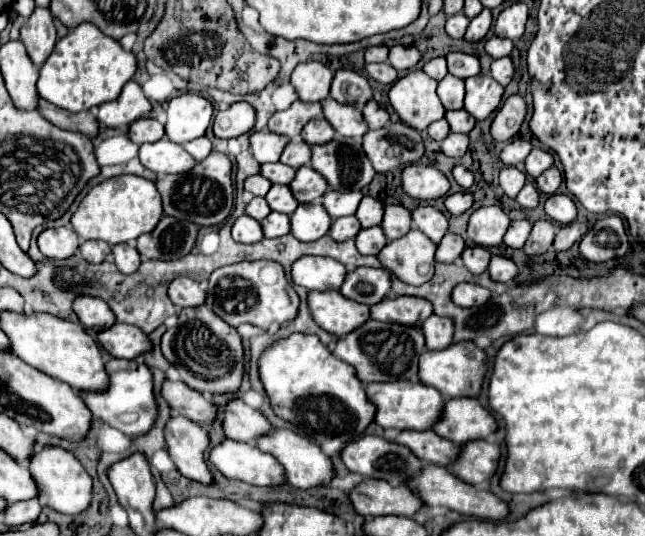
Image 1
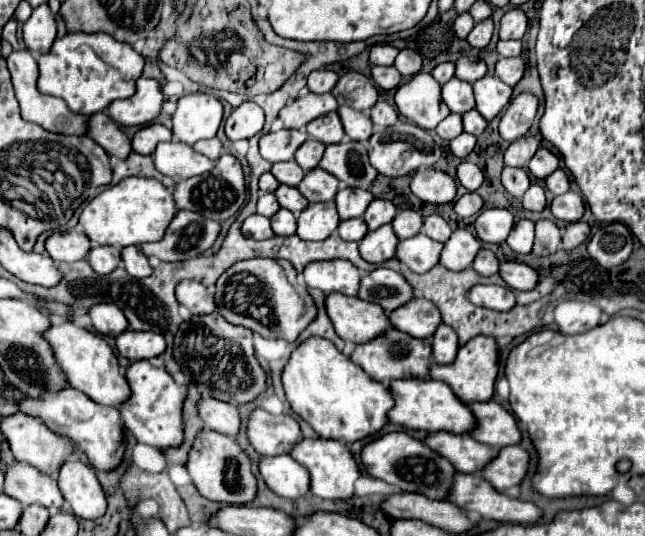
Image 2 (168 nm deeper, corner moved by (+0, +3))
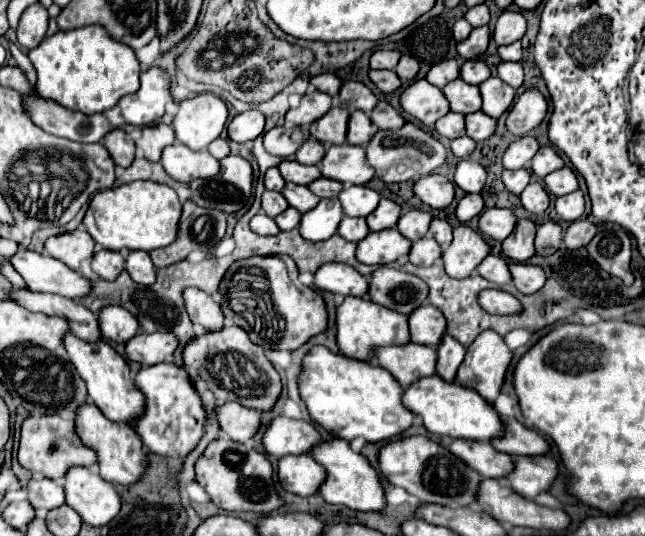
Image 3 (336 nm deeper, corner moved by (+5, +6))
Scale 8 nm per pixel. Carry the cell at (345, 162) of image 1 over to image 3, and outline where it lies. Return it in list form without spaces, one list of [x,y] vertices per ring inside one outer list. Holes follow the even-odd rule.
[[[330,146],[322,160],[322,176],[340,180],[342,184],[368,184],[374,170],[366,164],[362,146]]]

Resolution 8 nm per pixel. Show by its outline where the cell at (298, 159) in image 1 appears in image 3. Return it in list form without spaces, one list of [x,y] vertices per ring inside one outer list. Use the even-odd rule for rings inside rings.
[[[310,138],[310,140],[306,140],[306,142],[300,146],[300,150],[296,152],[296,160],[298,160],[300,164],[318,164],[318,162],[324,158],[324,154],[326,154],[326,148],[324,148],[318,140]]]

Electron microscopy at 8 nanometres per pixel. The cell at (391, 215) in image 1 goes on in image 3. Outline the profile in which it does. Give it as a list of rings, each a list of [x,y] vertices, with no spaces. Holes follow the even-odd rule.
[[[408,210],[406,214],[400,216],[396,228],[412,242],[418,242],[420,238],[424,238],[428,234],[432,222],[432,214],[424,212],[424,210]]]

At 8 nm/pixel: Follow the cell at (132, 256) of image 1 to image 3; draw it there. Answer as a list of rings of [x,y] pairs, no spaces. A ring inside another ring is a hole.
[[[130,252],[126,258],[126,272],[132,276],[134,282],[144,286],[152,286],[156,280],[156,270],[148,252]]]

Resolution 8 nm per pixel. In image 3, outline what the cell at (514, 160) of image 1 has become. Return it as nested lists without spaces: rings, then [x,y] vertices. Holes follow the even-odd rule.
[[[522,136],[518,140],[514,140],[508,150],[504,152],[504,168],[510,170],[518,170],[518,168],[528,168],[530,160],[534,158],[534,154],[538,152],[538,142],[534,136]]]

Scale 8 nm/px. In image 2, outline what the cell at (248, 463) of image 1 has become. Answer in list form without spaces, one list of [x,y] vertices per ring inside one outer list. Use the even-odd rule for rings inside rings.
[[[289,455],[261,457],[259,471],[261,471],[261,477],[267,483],[267,487],[281,497],[297,499],[309,491],[307,469],[303,469]]]

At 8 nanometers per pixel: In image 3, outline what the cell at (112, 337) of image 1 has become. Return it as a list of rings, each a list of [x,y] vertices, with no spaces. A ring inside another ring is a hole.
[[[156,332],[156,334],[138,334],[126,344],[128,360],[140,362],[142,366],[160,364],[174,354],[178,348],[178,338],[172,332]]]

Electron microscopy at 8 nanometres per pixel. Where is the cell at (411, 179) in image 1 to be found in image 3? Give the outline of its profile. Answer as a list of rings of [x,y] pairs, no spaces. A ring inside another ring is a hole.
[[[430,174],[414,184],[414,194],[430,208],[446,208],[454,200],[454,184],[446,176]]]

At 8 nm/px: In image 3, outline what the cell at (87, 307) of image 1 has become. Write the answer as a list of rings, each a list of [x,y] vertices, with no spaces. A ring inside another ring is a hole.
[[[118,306],[102,308],[102,312],[98,312],[98,322],[104,340],[112,340],[112,342],[126,344],[130,338],[134,338],[140,332],[138,320],[130,312],[126,312],[126,308],[118,308]]]

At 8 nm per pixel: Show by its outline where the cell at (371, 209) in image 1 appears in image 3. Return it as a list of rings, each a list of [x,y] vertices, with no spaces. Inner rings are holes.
[[[382,198],[382,204],[378,204],[378,208],[366,218],[368,228],[372,232],[394,228],[396,222],[398,222],[398,218],[400,218],[400,212],[402,212],[402,208],[396,202]]]

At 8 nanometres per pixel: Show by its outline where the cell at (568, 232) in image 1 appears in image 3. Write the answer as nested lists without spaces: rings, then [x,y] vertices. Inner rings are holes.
[[[576,220],[568,226],[564,234],[564,246],[570,250],[578,250],[582,246],[588,246],[594,234],[596,234],[596,226],[590,220]]]

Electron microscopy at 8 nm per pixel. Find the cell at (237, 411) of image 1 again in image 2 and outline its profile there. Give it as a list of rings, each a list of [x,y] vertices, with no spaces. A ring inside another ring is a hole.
[[[253,409],[249,413],[249,419],[247,419],[247,439],[259,455],[271,455],[273,457],[273,455],[289,453],[291,447],[301,439],[301,431],[299,431],[297,421],[285,413],[283,415],[271,415],[263,409]]]

